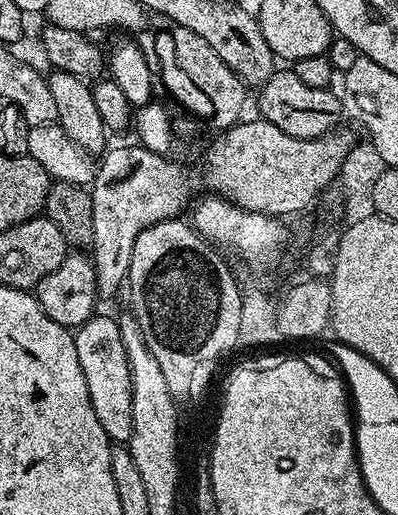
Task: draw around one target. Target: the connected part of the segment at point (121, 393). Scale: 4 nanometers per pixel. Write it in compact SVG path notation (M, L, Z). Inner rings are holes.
M95 315L78 326L74 333L76 359L80 359L80 371L84 371L84 383L88 383L88 399L92 399L92 411L100 419L100 427L109 435L111 442L129 442L132 435L132 375L128 367L128 351L124 351L124 339L120 339L120 327L112 316Z

